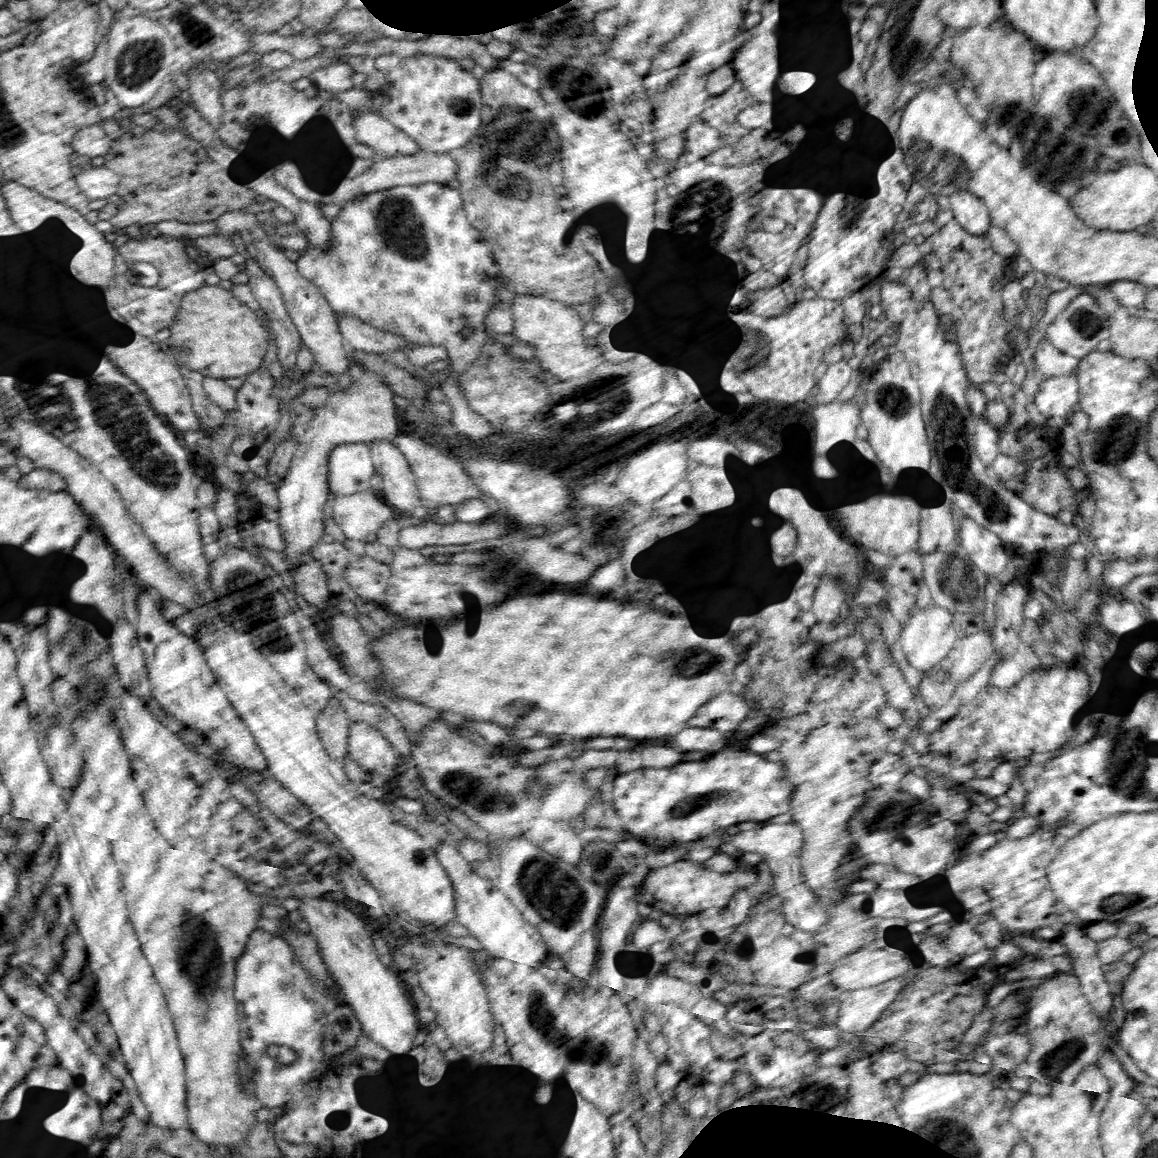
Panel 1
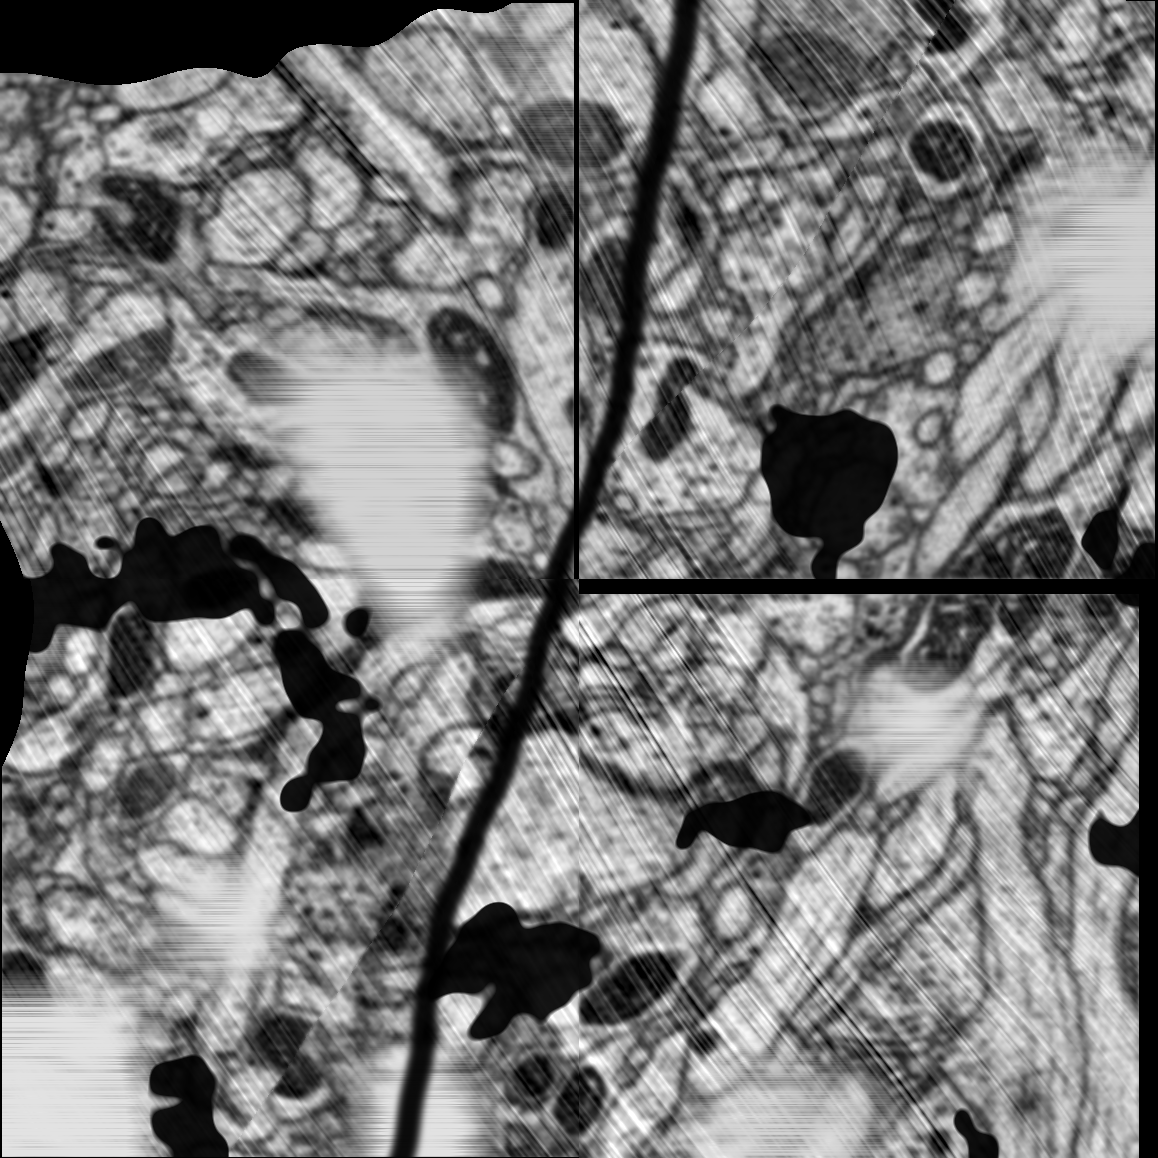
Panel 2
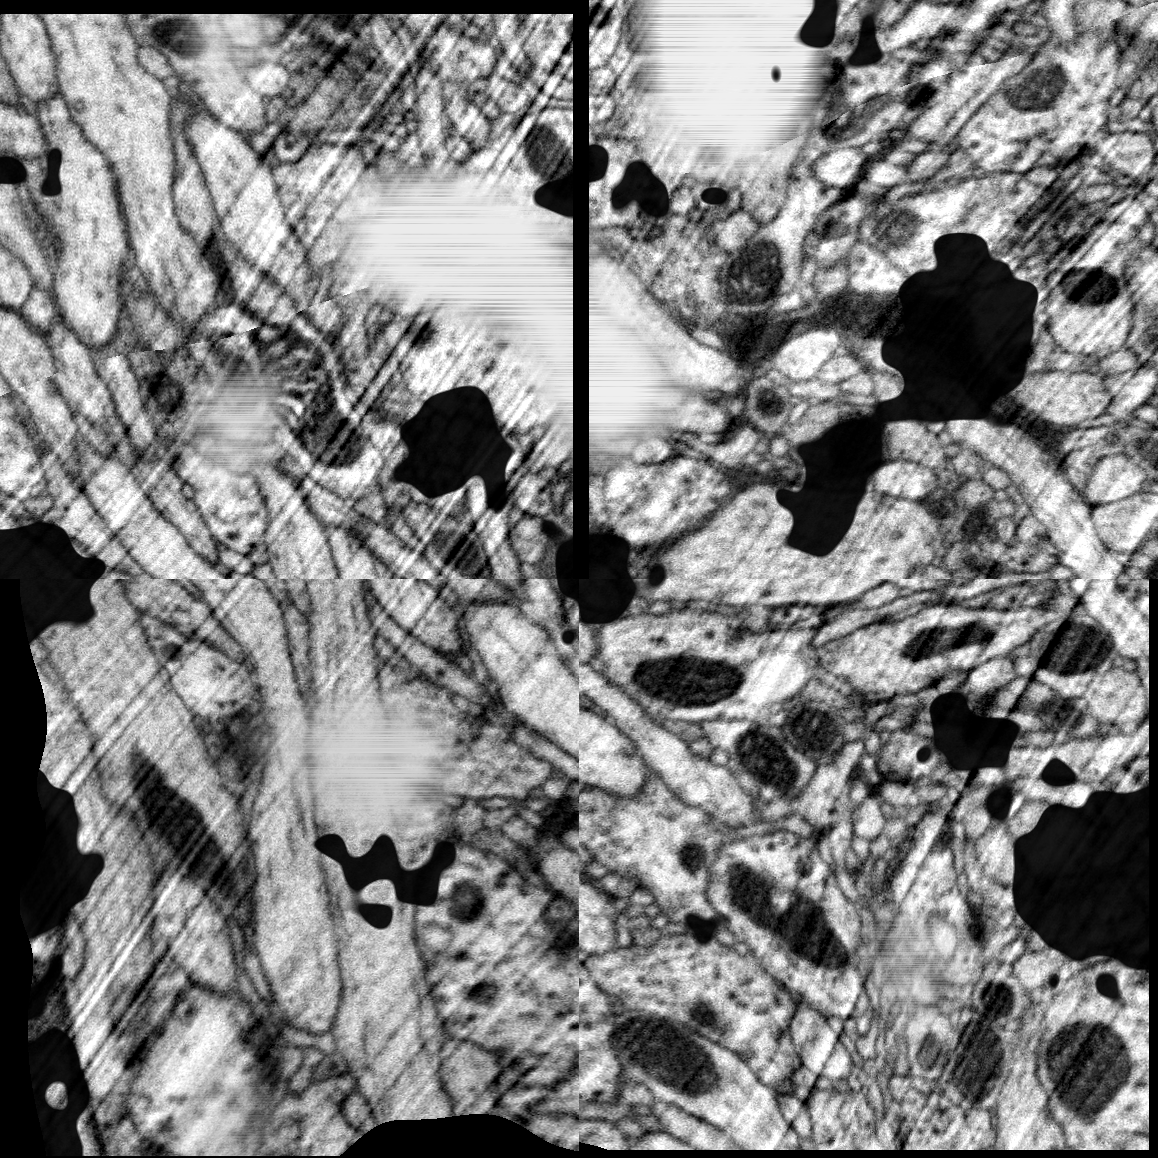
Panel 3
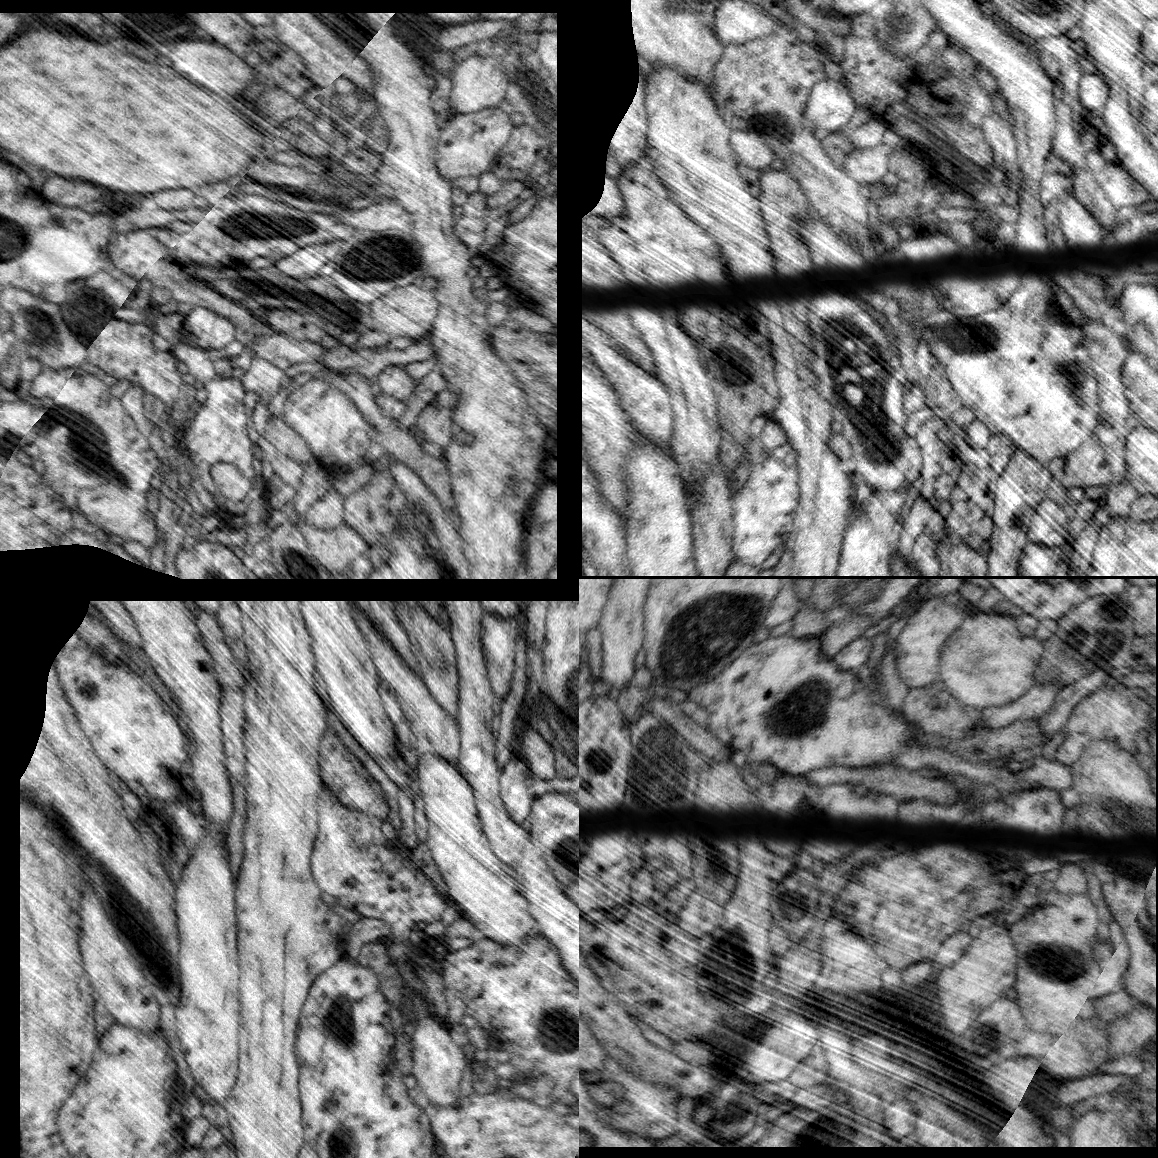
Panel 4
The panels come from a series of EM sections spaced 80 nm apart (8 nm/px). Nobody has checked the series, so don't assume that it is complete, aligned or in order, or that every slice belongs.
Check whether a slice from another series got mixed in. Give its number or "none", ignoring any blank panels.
none

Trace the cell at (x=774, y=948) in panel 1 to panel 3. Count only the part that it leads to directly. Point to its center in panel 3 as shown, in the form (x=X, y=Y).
(x=995, y=852)

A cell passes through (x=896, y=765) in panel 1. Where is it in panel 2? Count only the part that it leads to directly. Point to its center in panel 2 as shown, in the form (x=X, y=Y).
(x=297, y=993)

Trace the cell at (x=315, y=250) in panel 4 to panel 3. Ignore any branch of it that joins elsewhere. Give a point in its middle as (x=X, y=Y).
(x=995, y=675)

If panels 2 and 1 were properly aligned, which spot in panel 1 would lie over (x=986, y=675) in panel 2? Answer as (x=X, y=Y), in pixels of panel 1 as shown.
(x=99, y=476)

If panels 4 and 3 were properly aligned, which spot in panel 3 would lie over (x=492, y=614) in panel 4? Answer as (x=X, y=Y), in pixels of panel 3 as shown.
(x=526, y=517)

